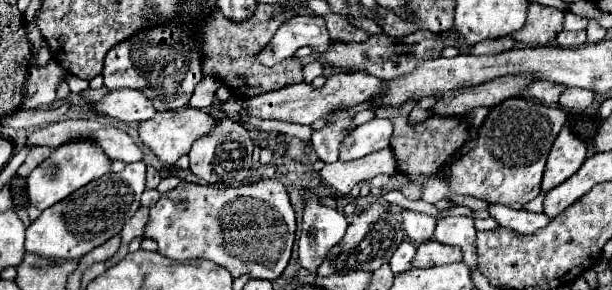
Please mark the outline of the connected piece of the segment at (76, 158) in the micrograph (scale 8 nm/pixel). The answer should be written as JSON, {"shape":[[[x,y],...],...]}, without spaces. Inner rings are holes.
{"shape":[[[81,138],[75,142],[63,144],[57,150],[53,150],[53,154],[29,174],[29,178],[27,178],[29,202],[31,202],[31,206],[45,210],[45,208],[61,202],[63,198],[67,198],[71,192],[79,190],[81,186],[89,184],[91,180],[101,178],[109,172],[111,172],[111,160],[103,154],[103,150],[95,142]]]}

